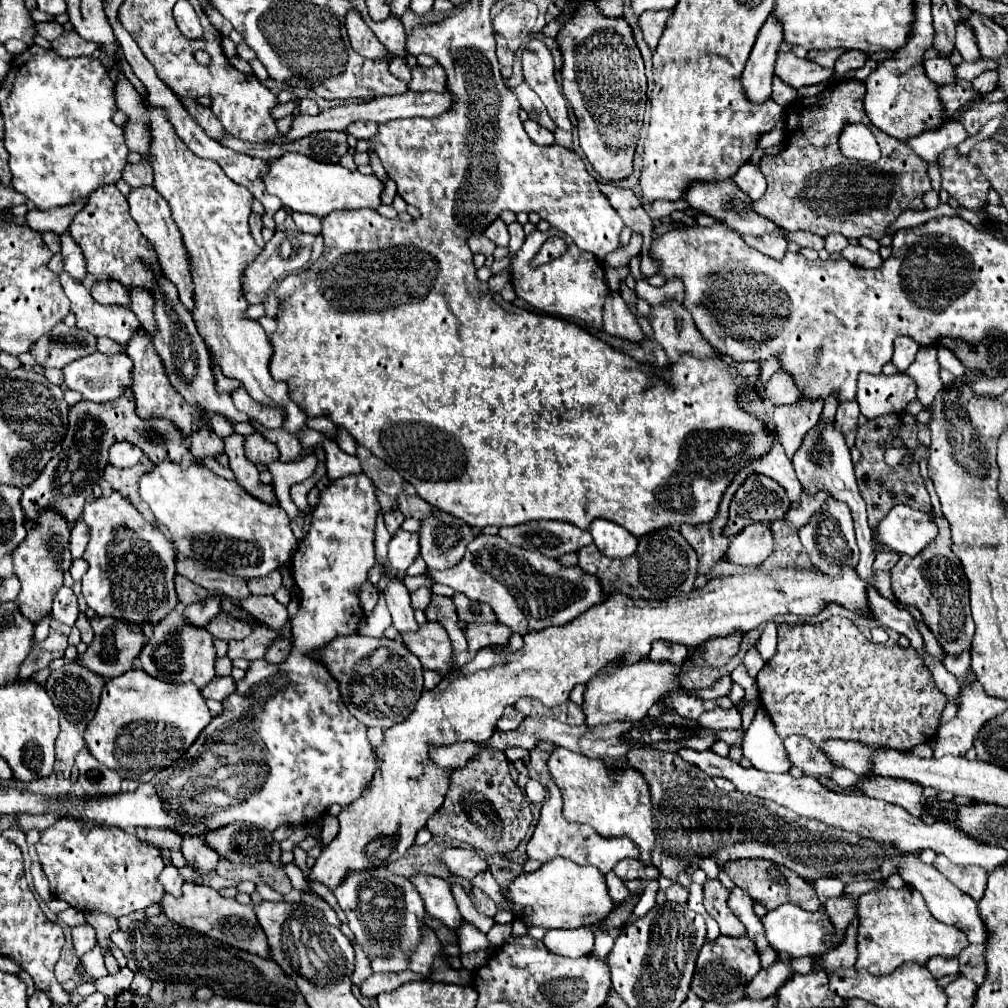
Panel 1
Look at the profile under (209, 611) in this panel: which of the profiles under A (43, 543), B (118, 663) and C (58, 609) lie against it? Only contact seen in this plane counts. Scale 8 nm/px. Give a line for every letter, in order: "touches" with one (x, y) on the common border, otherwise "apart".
A: apart
B: apart
C: apart

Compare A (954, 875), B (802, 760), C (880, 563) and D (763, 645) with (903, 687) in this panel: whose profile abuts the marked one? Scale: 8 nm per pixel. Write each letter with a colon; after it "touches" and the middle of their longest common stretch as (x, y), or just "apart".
A: apart
B: touches (803, 737)
C: apart
D: touches (776, 643)

